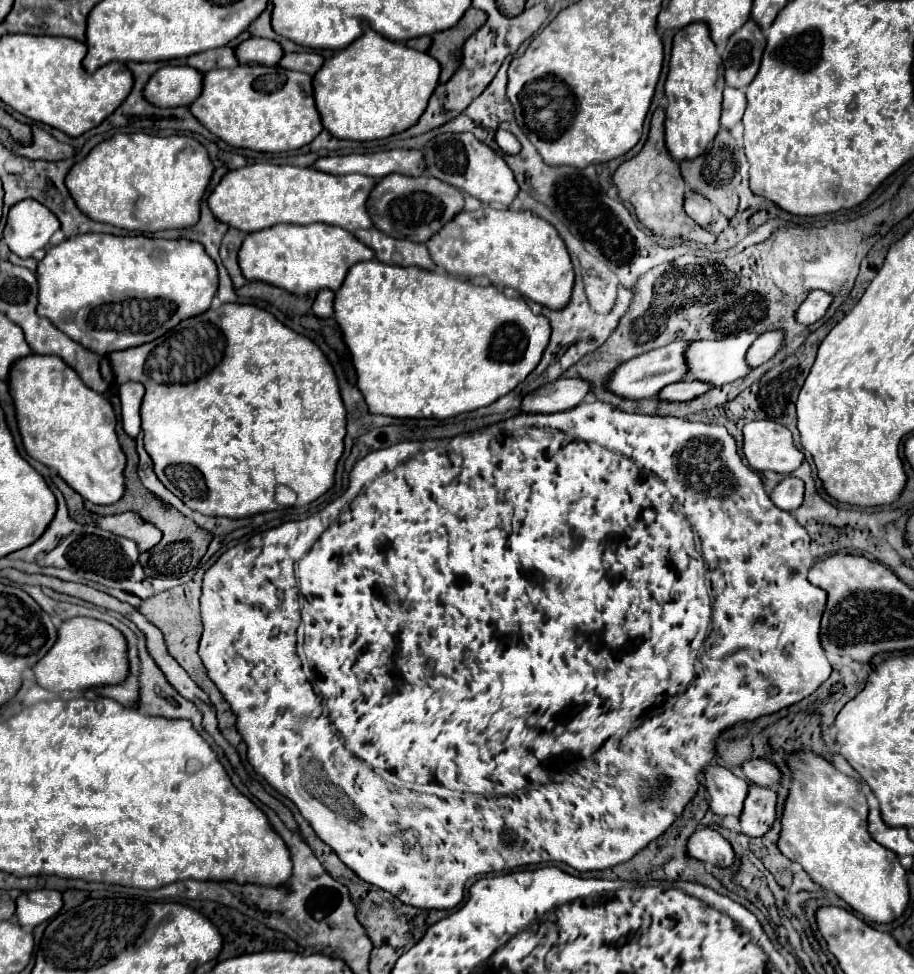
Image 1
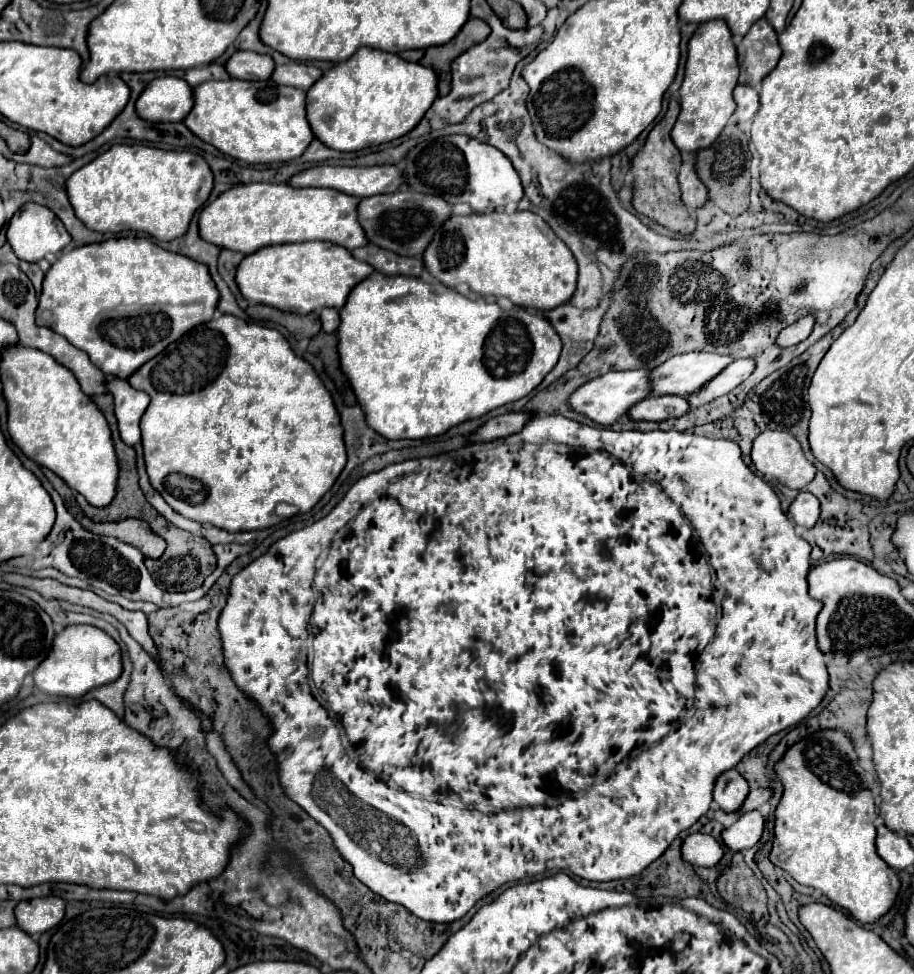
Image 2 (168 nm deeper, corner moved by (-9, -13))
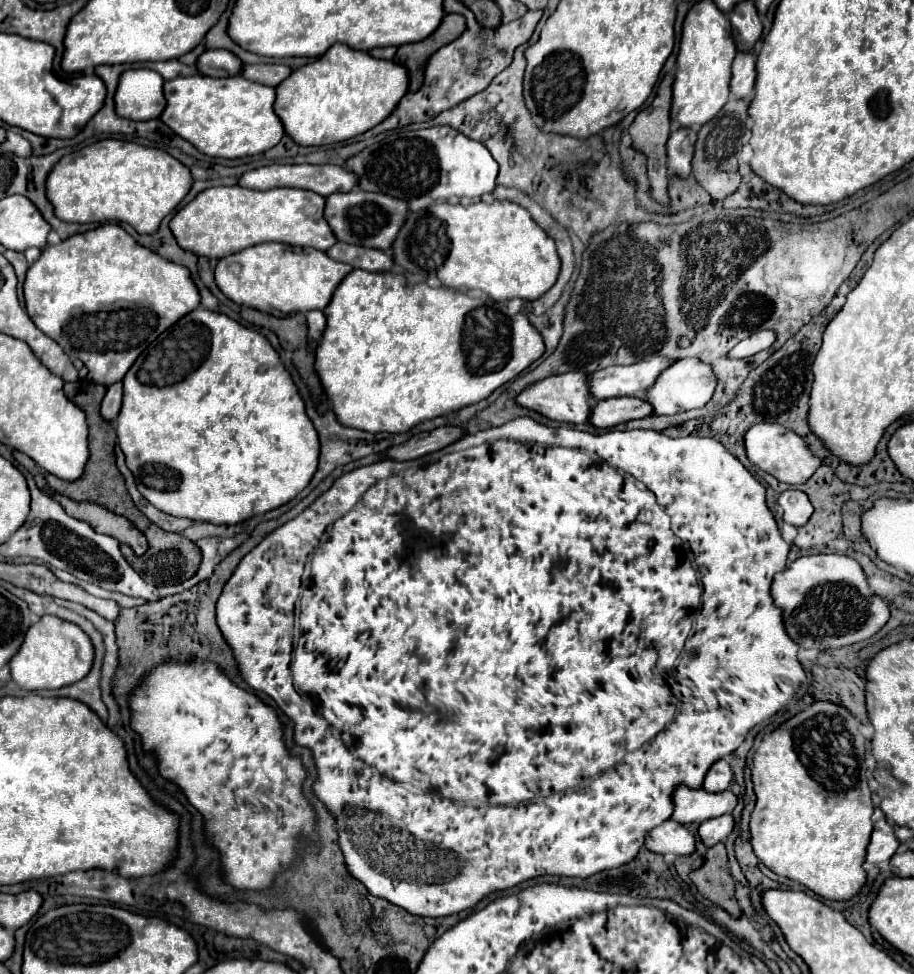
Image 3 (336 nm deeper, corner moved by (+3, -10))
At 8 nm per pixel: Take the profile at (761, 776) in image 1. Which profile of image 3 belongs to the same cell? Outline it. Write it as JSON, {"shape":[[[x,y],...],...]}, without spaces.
{"shape":[[[677,786],[673,790],[673,820],[681,824],[691,822],[703,822],[707,818],[723,816],[725,812],[731,812],[737,804],[737,796],[731,790],[723,792],[707,792],[705,788],[689,788],[689,786]]]}

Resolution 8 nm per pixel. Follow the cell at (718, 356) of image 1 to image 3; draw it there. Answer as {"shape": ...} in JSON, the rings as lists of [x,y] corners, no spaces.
{"shape":[[[651,358],[641,360],[629,366],[609,366],[589,374],[589,392],[593,400],[605,400],[613,396],[639,396],[643,398],[645,390],[653,386],[657,374],[665,366],[673,364],[671,358]]]}

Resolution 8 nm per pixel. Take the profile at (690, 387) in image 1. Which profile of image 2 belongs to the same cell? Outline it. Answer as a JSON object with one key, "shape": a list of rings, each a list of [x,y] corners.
{"shape":[[[661,395],[651,397],[649,401],[643,401],[641,405],[635,405],[629,411],[629,419],[633,421],[661,421],[671,417],[681,417],[689,413],[689,401],[679,395]]]}

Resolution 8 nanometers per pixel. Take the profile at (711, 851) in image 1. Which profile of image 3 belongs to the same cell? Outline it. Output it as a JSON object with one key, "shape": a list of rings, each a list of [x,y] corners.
{"shape":[[[669,818],[649,832],[645,838],[645,848],[657,854],[685,856],[695,850],[695,838],[685,826]]]}

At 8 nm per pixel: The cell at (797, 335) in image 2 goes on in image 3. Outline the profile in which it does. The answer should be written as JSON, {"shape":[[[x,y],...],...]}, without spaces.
{"shape":[[[759,330],[759,332],[753,332],[751,336],[747,336],[745,340],[741,340],[731,352],[729,352],[729,358],[733,360],[739,360],[739,358],[747,358],[747,356],[753,356],[765,348],[771,346],[771,342],[775,342],[775,334],[769,330]]]}

